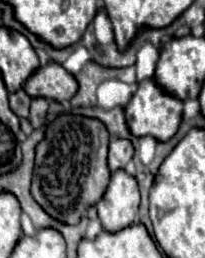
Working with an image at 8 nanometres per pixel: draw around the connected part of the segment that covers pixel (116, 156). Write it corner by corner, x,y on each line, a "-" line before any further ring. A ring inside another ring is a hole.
113,137
109,143
109,167
111,171
115,171
117,167
125,167
133,157
133,145
129,139
119,139

